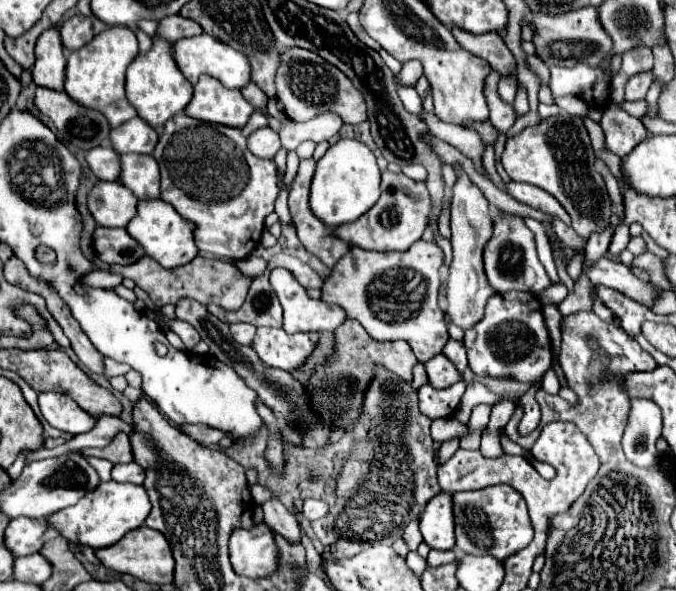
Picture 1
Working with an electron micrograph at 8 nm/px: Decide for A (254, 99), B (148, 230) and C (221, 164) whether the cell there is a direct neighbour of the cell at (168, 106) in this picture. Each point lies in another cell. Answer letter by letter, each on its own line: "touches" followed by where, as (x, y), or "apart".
A: apart
B: apart
C: touches (170, 118)

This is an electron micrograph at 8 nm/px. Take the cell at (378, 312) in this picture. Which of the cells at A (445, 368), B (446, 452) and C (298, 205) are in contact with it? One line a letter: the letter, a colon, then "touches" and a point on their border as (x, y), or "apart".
A: touches (431, 357)
B: apart
C: touches (341, 257)

